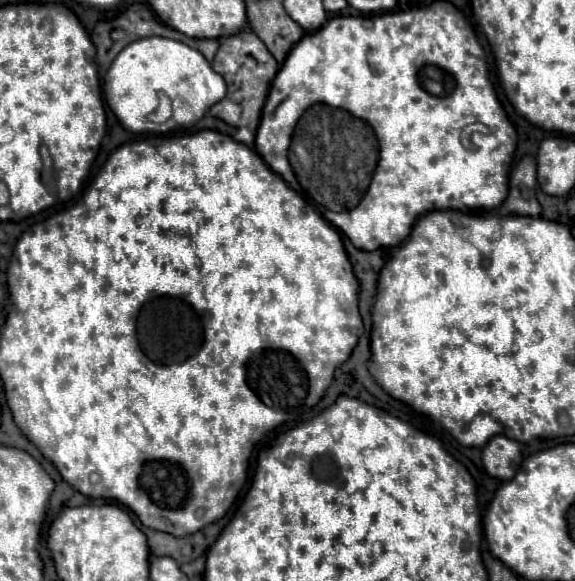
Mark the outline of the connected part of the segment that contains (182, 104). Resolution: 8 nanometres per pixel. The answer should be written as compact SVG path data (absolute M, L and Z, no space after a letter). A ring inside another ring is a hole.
M144 37L126 45L126 49L122 49L122 53L118 53L118 57L112 61L104 77L104 97L106 97L108 107L120 119L124 129L136 131L136 133L165 134L180 128L180 125L190 127L210 109L210 105L214 105L214 101L220 101L224 95L226 95L226 83L222 81L222 77L218 77L218 73L214 73L214 69L210 69L210 63L202 57L202 53L198 53L196 49L180 41L166 39L166 37ZM161 100L171 101L174 113L166 122L158 125L158 123L152 123L148 117L157 109Z

